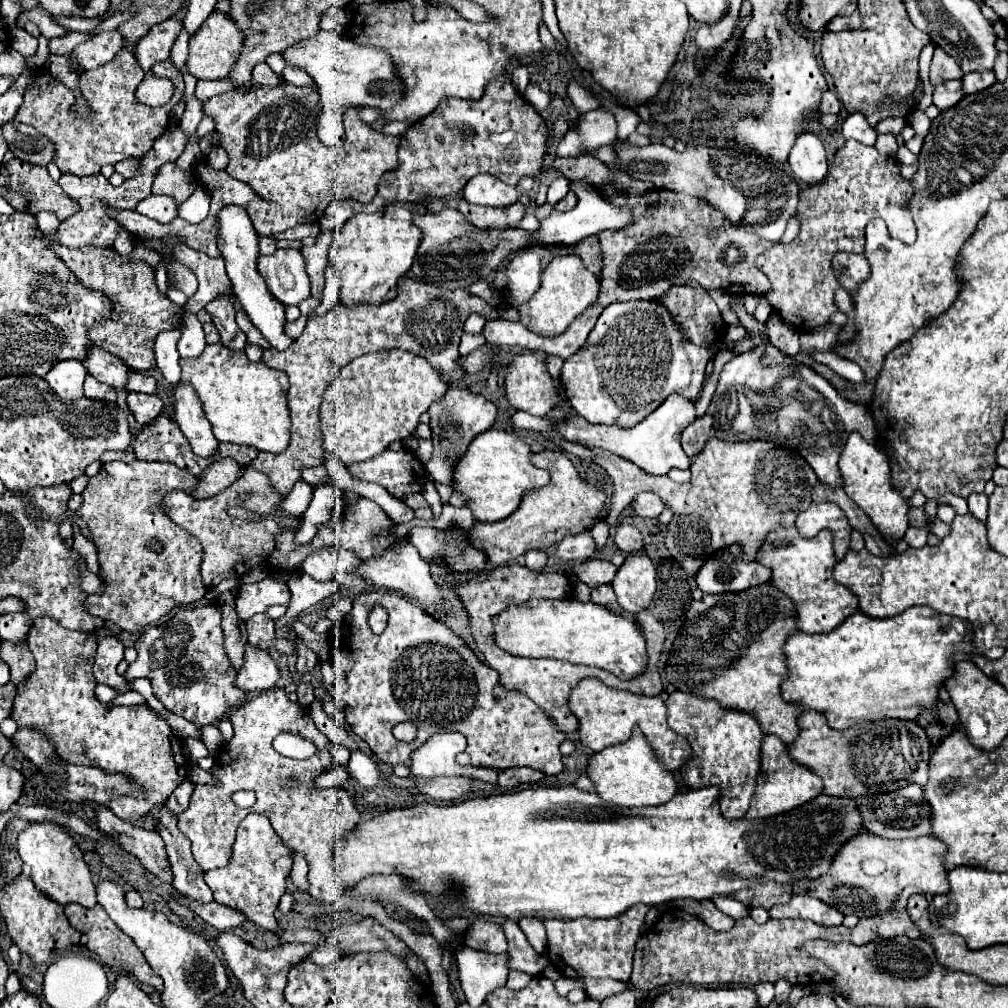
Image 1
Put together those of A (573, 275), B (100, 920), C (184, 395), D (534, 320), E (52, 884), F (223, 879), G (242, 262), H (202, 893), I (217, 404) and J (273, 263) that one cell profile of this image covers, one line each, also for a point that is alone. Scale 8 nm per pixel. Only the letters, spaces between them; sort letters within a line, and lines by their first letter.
A D
B
C
E
F
G
H
I
J

